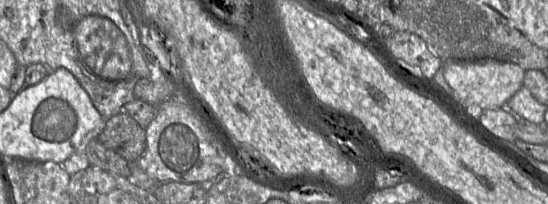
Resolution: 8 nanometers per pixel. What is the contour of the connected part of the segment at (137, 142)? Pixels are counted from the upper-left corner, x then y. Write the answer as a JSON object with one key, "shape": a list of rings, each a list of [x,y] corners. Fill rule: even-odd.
{"shape":[[[121,111],[105,120],[98,139],[129,163],[135,163],[145,150],[145,135],[145,129],[129,114]]]}

